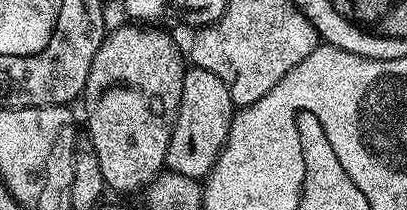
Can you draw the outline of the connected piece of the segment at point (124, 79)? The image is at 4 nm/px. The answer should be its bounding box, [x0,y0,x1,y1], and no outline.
[84,23,184,193]

